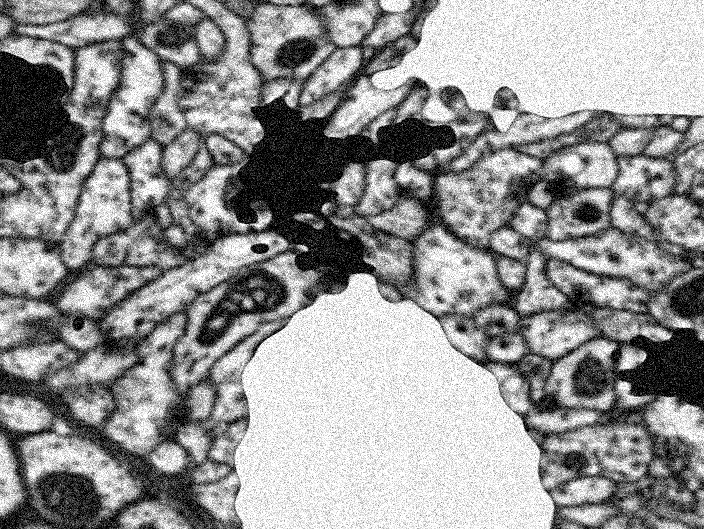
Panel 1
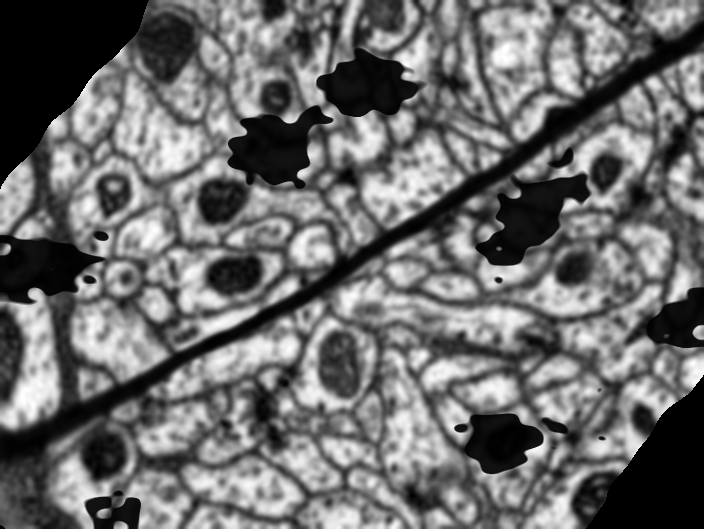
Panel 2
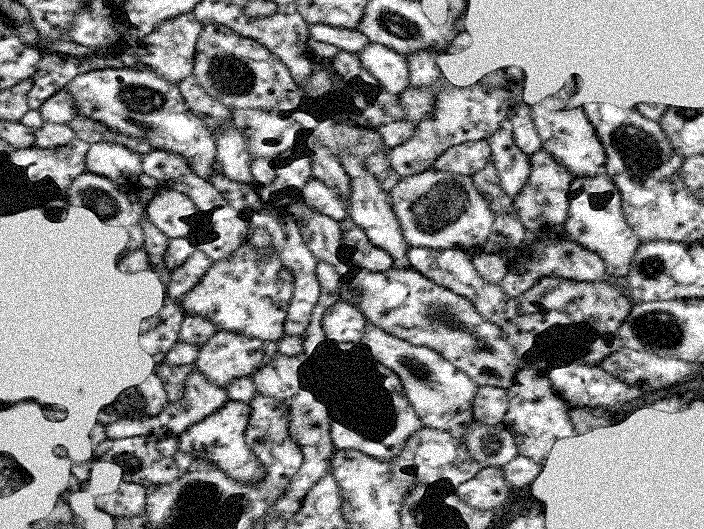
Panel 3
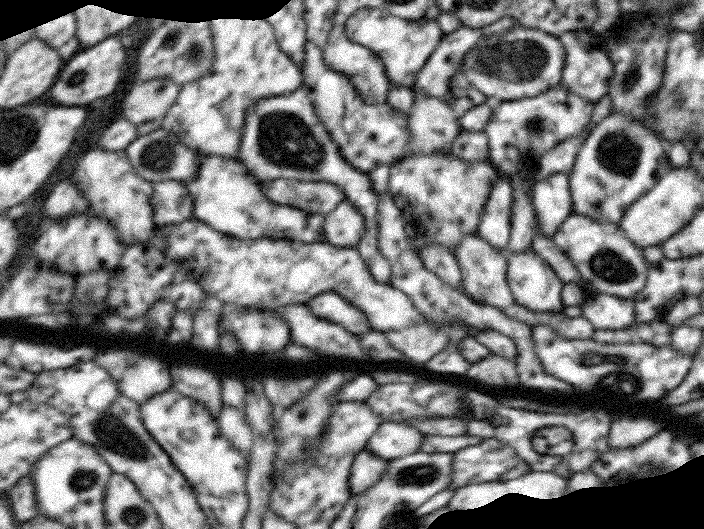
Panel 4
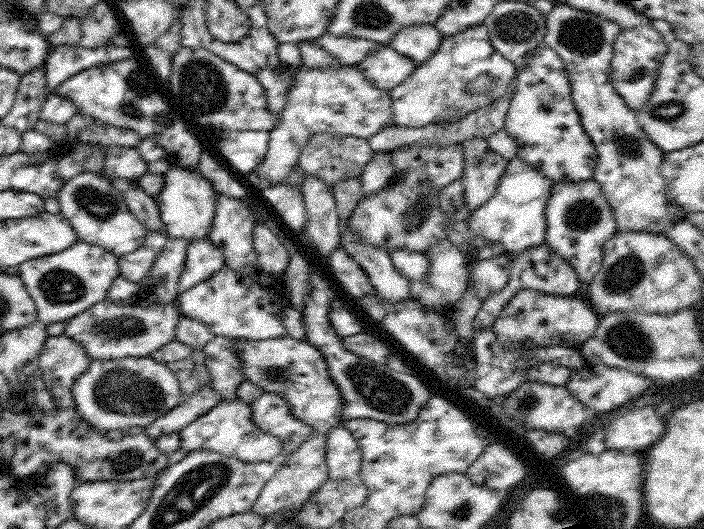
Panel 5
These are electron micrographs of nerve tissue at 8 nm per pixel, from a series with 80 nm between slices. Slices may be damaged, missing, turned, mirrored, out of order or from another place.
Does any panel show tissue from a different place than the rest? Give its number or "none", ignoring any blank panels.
none

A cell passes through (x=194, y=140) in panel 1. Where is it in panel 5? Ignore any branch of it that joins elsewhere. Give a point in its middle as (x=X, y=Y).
(x=482, y=171)

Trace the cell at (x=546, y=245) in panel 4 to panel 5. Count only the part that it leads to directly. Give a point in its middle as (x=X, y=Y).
(x=144, y=208)

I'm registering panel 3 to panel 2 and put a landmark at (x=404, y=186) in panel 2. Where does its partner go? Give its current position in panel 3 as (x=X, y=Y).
(x=256, y=295)

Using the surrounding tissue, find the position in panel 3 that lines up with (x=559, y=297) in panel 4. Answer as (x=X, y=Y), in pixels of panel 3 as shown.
(x=157, y=195)

